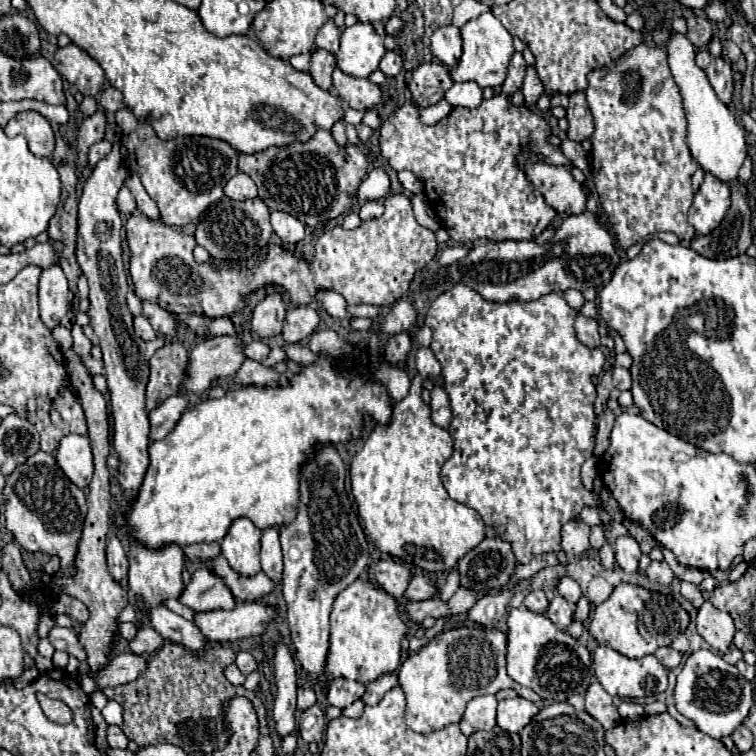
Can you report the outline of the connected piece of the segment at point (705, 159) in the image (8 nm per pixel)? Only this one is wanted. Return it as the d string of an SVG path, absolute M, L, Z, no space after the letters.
M672 32L672 38L668 42L668 64L684 98L684 112L688 118L688 146L694 160L706 172L716 174L716 178L726 182L734 180L746 158L744 130L738 126L726 104L718 100L704 70L694 64L694 46L688 42L686 36Z

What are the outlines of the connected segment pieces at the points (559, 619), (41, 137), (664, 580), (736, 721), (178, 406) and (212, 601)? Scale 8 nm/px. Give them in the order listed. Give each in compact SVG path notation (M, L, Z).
M554 594L554 598L550 600L548 604L548 610L546 610L546 616L556 624L560 626L560 630L566 630L574 618L574 610L576 610L576 604L568 602L564 596L560 594Z
M20 112L4 128L8 136L22 134L28 142L28 148L36 156L52 156L54 152L54 132L50 122L38 112Z
M662 560L662 562L652 562L648 568L646 568L646 576L650 580L656 580L660 584L670 584L672 578L674 578L674 572L670 570L670 566Z
M696 650L690 654L676 678L674 704L678 712L692 720L700 732L708 734L710 738L726 738L748 716L748 710L754 704L754 690L738 668L724 662L720 654L712 650Z
M182 394L166 398L156 410L150 412L150 440L164 440L182 418L184 410L188 408L188 398Z
M200 568L192 574L192 578L184 586L178 602L192 608L194 612L232 610L232 606L236 606L232 592L208 568Z

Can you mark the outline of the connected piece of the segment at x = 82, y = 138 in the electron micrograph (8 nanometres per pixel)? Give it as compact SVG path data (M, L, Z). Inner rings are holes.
M94 112L92 116L84 118L80 130L78 130L78 140L76 140L76 146L78 146L78 164L82 168L88 166L88 150L92 144L100 142L104 138L104 130L106 130L106 114L104 112Z

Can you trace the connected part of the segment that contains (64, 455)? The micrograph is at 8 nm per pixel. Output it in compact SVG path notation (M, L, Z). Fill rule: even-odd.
M68 434L62 438L58 450L56 450L56 460L62 472L78 486L86 488L92 480L94 466L92 466L92 452L90 452L90 442L86 436L78 434Z

